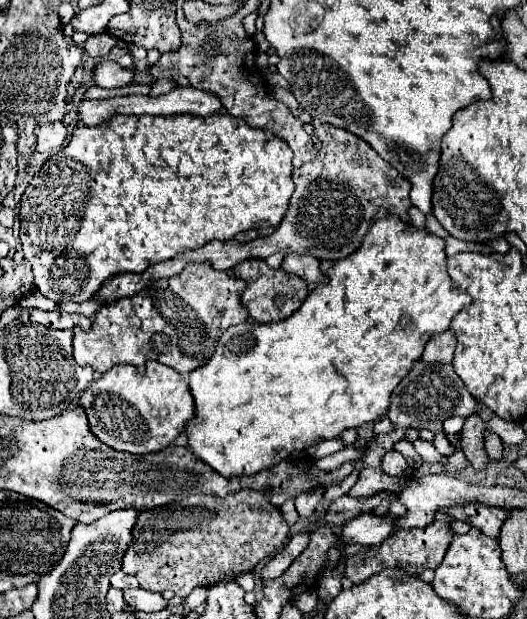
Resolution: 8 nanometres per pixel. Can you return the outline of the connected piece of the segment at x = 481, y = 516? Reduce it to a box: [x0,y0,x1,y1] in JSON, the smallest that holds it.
[446,506,508,538]

